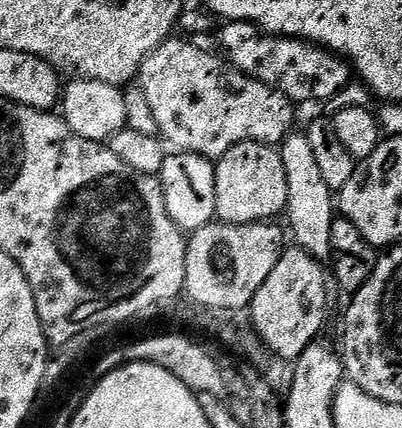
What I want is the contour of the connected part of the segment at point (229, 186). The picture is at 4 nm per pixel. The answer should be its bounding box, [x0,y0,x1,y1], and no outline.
[215,141,288,225]

